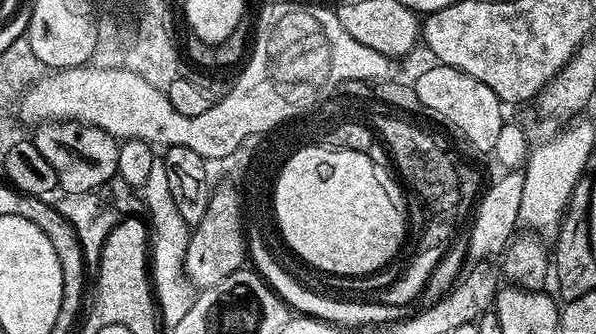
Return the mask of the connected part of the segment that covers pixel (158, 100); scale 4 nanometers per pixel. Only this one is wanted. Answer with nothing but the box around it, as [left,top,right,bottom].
[17,41,319,161]

